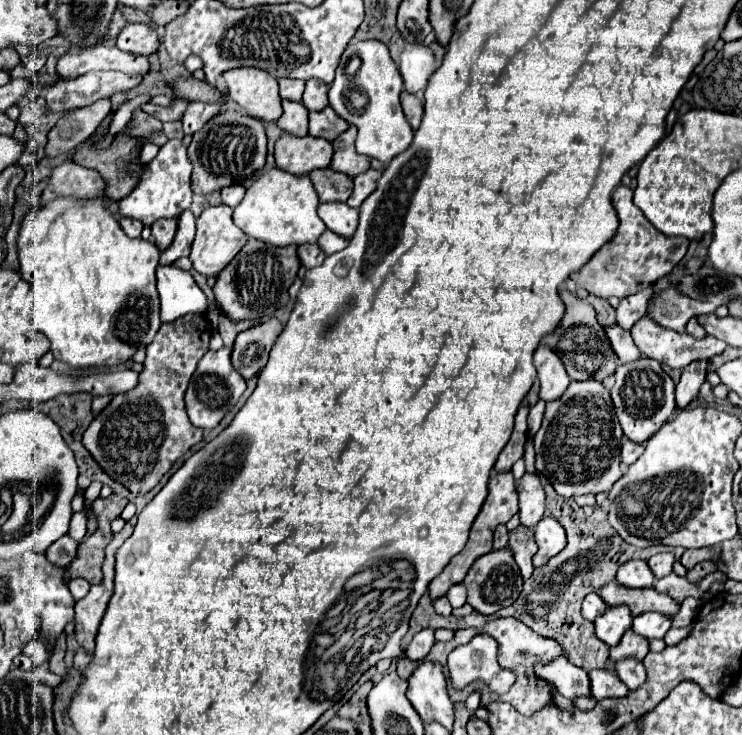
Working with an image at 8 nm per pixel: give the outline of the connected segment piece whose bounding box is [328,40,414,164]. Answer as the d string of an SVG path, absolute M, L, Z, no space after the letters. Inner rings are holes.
M360 40L360 42L350 42L340 58L340 64L338 64L338 70L336 70L336 78L334 82L330 84L330 90L328 90L328 98L330 98L330 106L334 108L334 112L338 116L342 116L346 122L358 126L358 138L356 138L356 150L364 156L370 156L370 158L376 158L384 164L388 164L396 154L404 152L412 138L414 138L414 132L402 112L402 104L400 104L400 92L404 90L404 82L402 82L402 76L400 76L400 70L396 66L396 62L392 60L390 56L390 50L384 46L384 42L380 40ZM352 56L360 56L362 58L362 66L360 70L348 78L344 74L344 66L348 64L348 60ZM354 80L356 88L368 98L368 104L366 104L366 110L364 114L352 114L346 106L346 88L348 88L348 82Z

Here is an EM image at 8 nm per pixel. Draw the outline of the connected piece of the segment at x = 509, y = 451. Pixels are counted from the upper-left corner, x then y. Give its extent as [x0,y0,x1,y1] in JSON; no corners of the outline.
[494,406,528,472]

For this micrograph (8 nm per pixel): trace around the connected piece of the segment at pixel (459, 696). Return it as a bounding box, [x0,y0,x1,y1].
[448,684,484,702]

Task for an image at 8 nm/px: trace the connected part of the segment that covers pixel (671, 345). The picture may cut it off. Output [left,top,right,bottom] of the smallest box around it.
[632,316,726,368]

